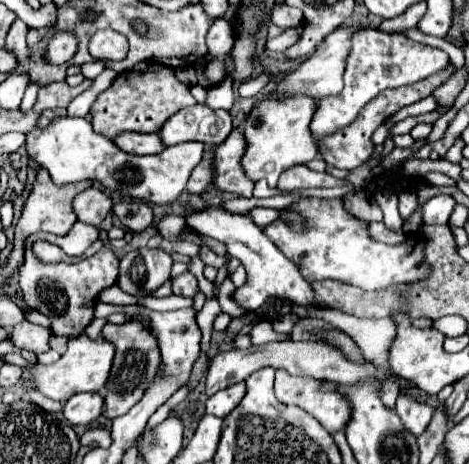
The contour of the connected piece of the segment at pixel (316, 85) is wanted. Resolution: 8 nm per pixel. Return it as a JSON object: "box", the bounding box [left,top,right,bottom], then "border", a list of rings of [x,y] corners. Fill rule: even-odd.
{"box":[275,26,367,100],"border":[[[339,26],[339,28],[335,28],[331,34],[325,36],[323,44],[313,52],[311,58],[307,58],[293,74],[289,74],[285,80],[281,80],[275,86],[275,92],[279,96],[305,92],[305,94],[315,96],[319,100],[325,96],[337,96],[343,90],[343,72],[345,72],[347,56],[351,54],[351,38],[353,38],[353,34],[357,34],[363,28],[367,28],[367,26]]]}

